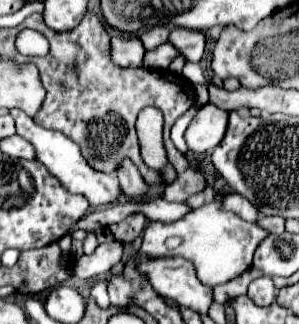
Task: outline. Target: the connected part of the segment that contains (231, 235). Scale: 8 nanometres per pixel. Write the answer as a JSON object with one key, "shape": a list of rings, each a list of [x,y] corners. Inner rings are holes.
{"shape":[[[216,191],[216,197],[212,203],[192,209],[190,213],[186,213],[182,219],[178,219],[174,223],[152,221],[144,231],[144,241],[142,241],[140,251],[154,255],[154,257],[180,255],[184,259],[190,259],[198,271],[200,281],[206,283],[208,287],[216,287],[220,283],[226,283],[226,281],[242,275],[244,271],[250,269],[256,247],[270,233],[264,227],[260,227],[258,223],[248,223],[248,221],[240,219],[236,213],[222,209],[222,201],[224,201],[224,193]],[[170,235],[182,235],[182,243],[176,249],[166,247],[166,239]]]}

